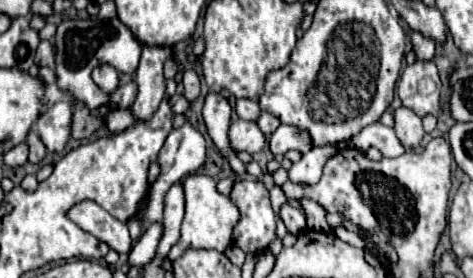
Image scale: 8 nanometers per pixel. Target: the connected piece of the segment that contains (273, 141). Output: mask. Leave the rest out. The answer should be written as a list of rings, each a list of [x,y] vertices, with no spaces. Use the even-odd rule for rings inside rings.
[[[279,126],[269,138],[269,148],[273,154],[285,154],[287,150],[307,152],[311,150],[311,138],[295,126]]]

